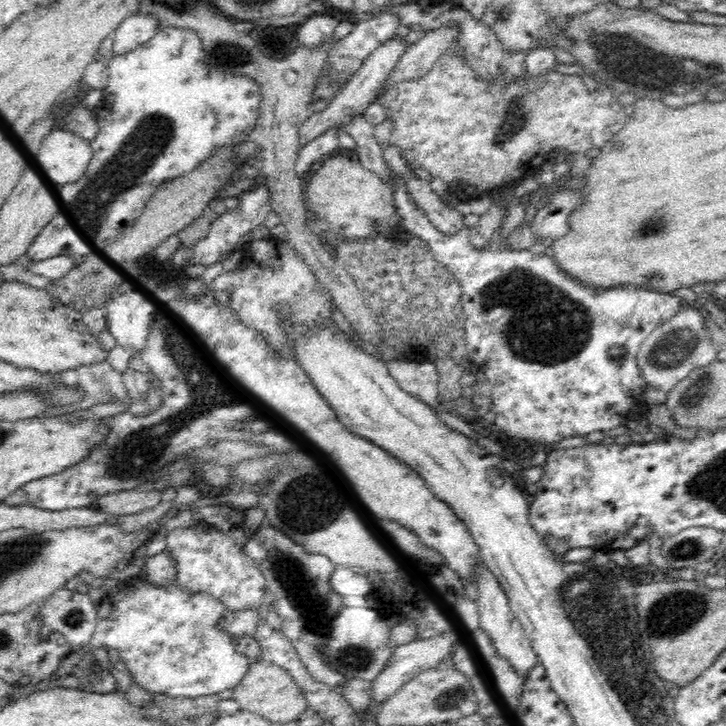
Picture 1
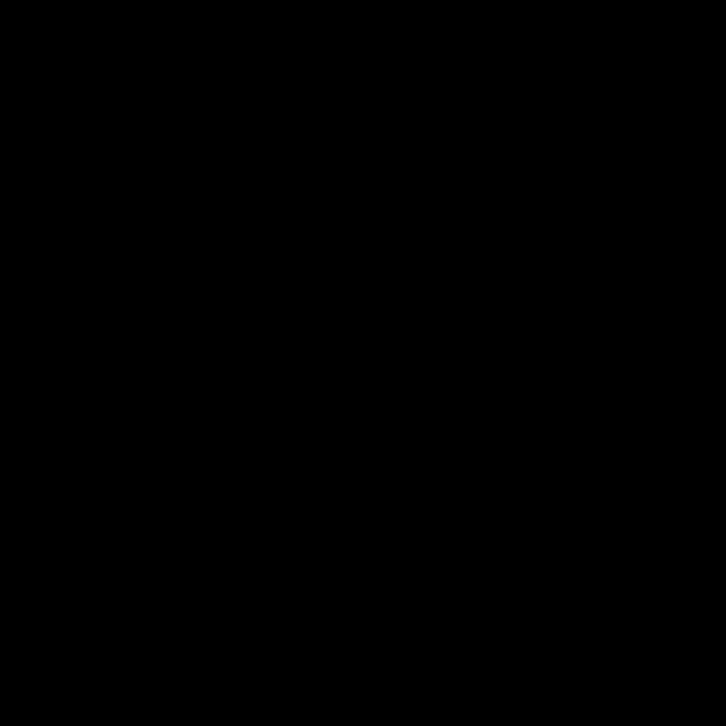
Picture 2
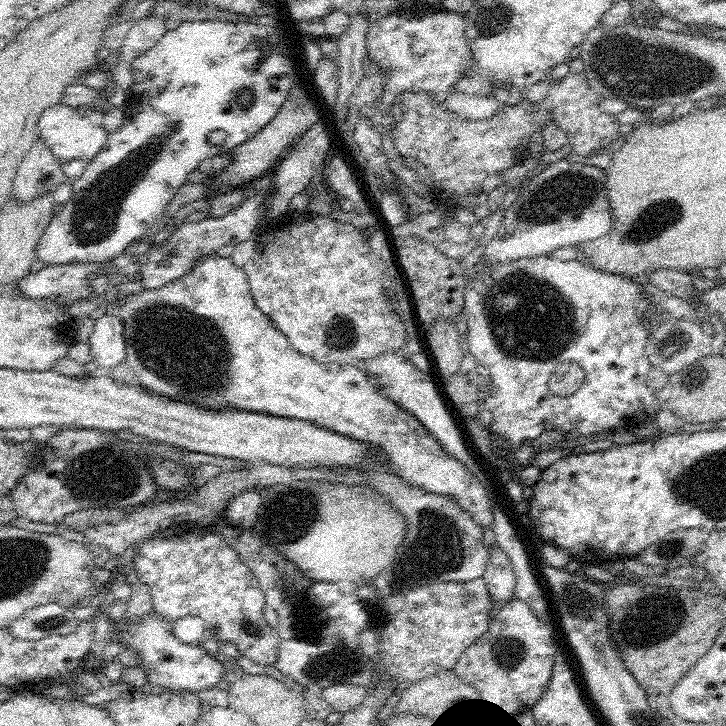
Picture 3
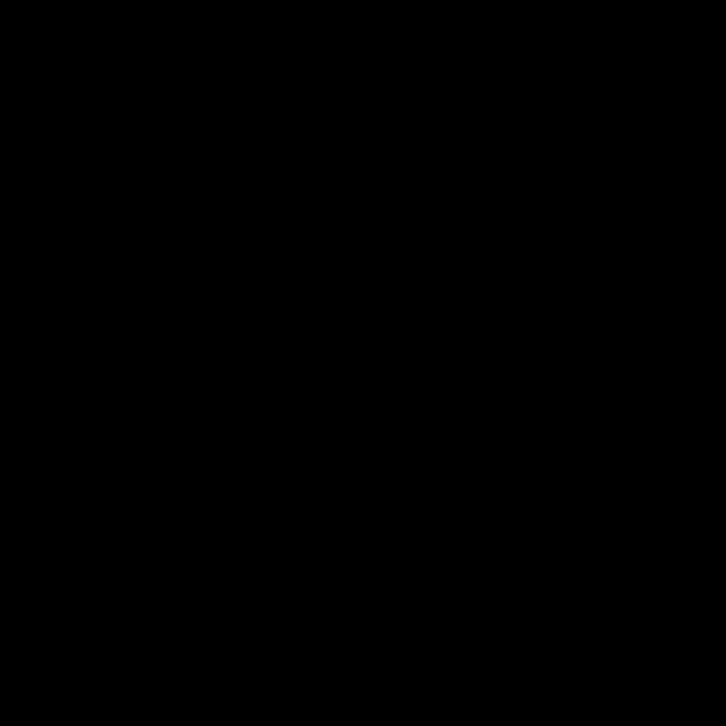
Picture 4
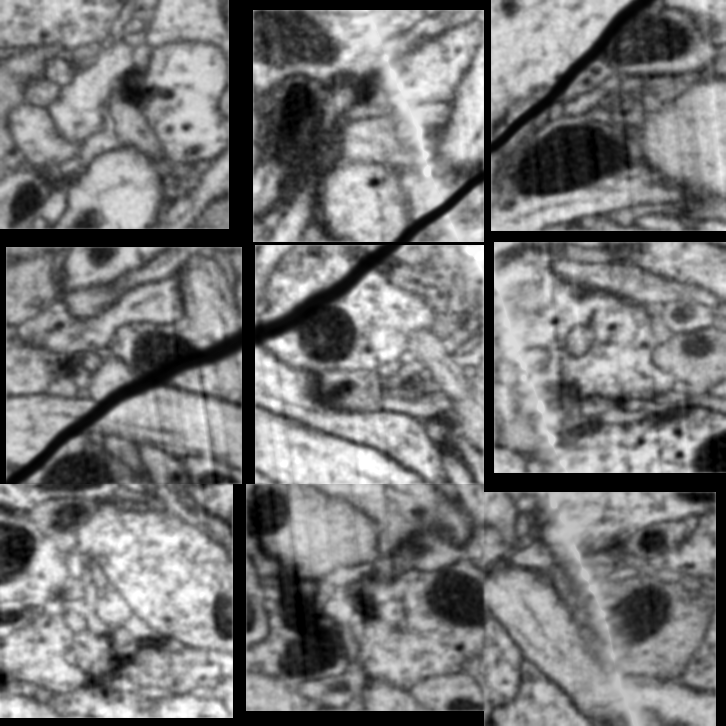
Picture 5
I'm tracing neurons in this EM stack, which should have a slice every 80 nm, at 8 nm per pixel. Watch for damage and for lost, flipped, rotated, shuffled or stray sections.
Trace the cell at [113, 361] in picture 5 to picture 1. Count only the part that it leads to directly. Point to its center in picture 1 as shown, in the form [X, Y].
[129, 316]

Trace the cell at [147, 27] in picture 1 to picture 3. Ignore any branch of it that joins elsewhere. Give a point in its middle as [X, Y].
[145, 35]

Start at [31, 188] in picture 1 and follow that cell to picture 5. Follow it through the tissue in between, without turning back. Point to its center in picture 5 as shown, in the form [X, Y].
[18, 292]

